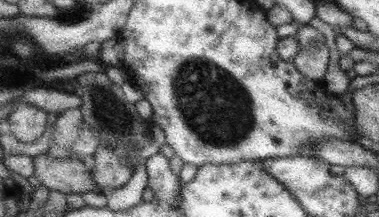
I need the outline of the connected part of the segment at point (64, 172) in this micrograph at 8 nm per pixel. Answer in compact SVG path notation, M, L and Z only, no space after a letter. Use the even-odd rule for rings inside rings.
M47 154L35 156L34 176L49 190L80 194L99 189L93 171L81 159L54 159Z

